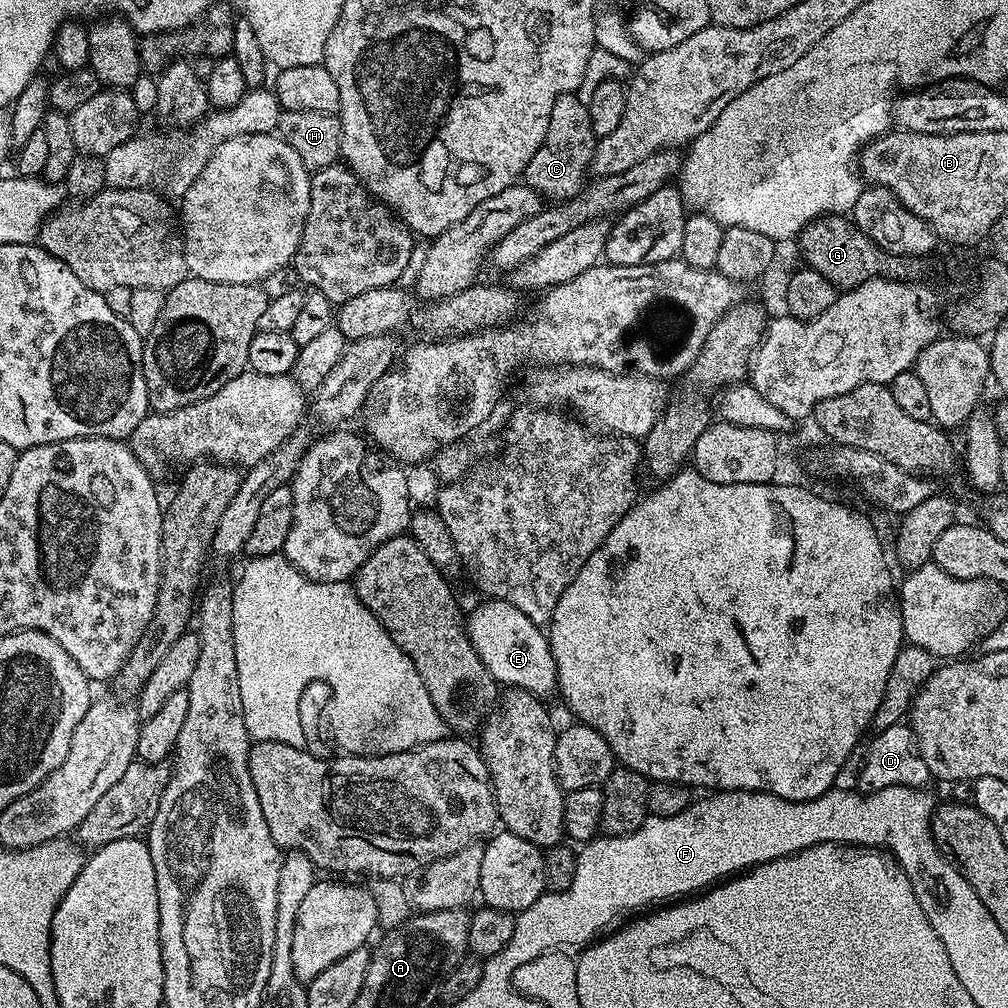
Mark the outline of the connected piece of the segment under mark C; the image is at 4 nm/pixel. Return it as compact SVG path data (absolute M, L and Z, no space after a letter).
M561 94L554 102L554 110L550 110L550 122L546 126L546 138L524 168L523 183L545 201L550 200L548 202L567 202L580 195L586 184L584 175L589 175L592 166L598 137L592 129L588 105L578 97L576 94Z

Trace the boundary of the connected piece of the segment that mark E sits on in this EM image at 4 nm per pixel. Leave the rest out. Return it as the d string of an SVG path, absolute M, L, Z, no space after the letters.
M505 600L483 601L472 613L467 613L468 637L482 662L485 673L493 676L500 684L508 684L509 689L531 692L537 698L544 698L547 692L555 693L556 667L552 664L552 651L548 637L541 625L535 624L522 610L510 606Z

